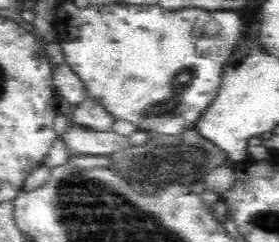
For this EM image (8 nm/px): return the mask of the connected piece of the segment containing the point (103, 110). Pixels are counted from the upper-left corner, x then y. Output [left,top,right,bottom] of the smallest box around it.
[68,95,116,131]

